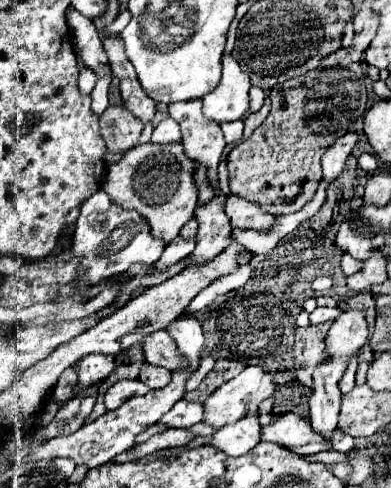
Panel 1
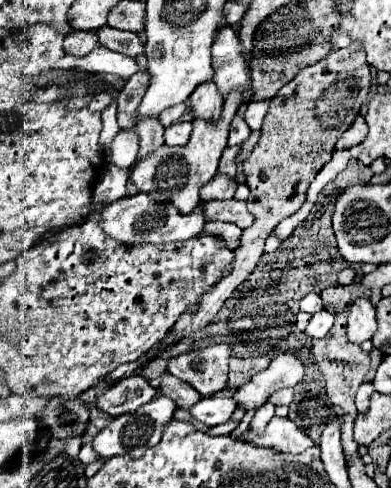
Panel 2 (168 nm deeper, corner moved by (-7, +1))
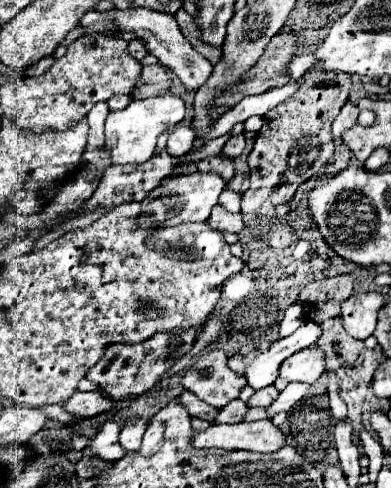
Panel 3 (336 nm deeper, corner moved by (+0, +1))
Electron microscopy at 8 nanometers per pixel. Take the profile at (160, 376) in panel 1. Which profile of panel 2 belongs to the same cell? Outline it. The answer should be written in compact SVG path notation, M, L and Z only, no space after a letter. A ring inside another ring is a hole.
M163 374L159 378L159 390L161 390L161 394L173 398L175 404L185 410L189 410L189 406L193 406L201 400L201 394L191 384L185 384L183 380L179 380L171 374Z

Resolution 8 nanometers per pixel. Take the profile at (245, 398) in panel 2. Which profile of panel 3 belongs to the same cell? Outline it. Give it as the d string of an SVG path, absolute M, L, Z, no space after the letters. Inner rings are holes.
M304 348L280 364L278 378L288 382L306 382L312 384L326 370L324 354L318 348Z

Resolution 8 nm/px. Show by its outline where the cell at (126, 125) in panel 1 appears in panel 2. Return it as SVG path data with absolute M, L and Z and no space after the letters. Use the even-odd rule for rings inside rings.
M141 70L127 80L125 90L119 94L119 98L117 98L117 120L119 120L119 126L123 130L131 128L131 118L135 118L135 110L137 110L139 102L143 100L143 94L149 86L149 80L151 80L149 70Z

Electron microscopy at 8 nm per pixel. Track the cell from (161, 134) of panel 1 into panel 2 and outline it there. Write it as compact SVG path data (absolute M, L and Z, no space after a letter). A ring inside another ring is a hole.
M177 122L165 130L167 146L185 146L191 138L191 122Z

